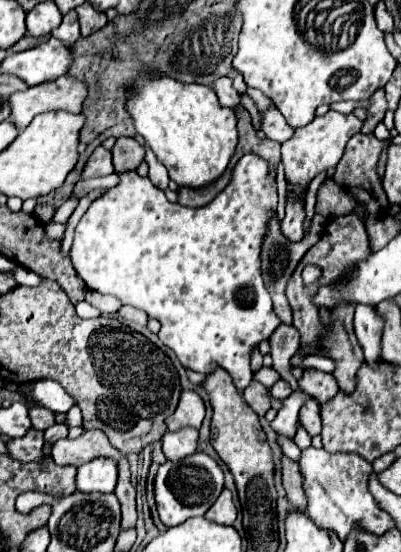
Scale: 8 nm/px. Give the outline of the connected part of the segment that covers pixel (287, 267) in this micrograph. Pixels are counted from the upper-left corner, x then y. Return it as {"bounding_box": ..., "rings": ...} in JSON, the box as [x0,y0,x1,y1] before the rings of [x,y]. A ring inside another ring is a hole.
{"bounding_box":[261,216,325,325],"rings":[[[317,216],[313,218],[311,222],[311,228],[309,228],[309,234],[301,240],[301,242],[289,242],[283,234],[281,234],[281,228],[279,228],[279,220],[273,218],[271,220],[271,226],[269,226],[269,234],[265,238],[265,244],[263,244],[263,252],[261,252],[261,272],[263,272],[263,280],[265,280],[265,286],[273,298],[273,310],[275,314],[279,316],[279,320],[283,324],[291,325],[293,322],[292,310],[289,308],[289,302],[287,302],[287,296],[285,296],[285,284],[289,280],[289,276],[293,274],[295,266],[299,264],[299,260],[303,258],[303,254],[311,248],[311,244],[315,244],[319,240],[319,236],[323,234],[323,222],[325,218],[323,216]]]}

